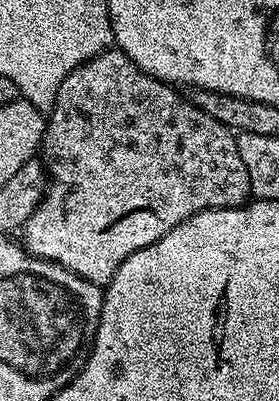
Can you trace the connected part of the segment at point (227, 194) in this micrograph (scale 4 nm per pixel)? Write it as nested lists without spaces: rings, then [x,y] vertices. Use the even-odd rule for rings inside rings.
[[[110,50],[100,52],[95,58],[91,58],[85,64],[81,64],[75,70],[71,70],[71,74],[67,74],[67,78],[63,78],[63,86],[59,86],[59,94],[55,98],[52,108],[48,109],[47,119],[45,121],[45,135],[41,137],[41,146],[39,149],[40,159],[43,161],[47,173],[47,183],[45,185],[45,194],[41,201],[37,203],[37,208],[31,214],[31,218],[25,223],[23,229],[23,243],[28,252],[32,256],[37,256],[41,260],[50,260],[59,266],[63,266],[67,270],[71,270],[75,274],[79,274],[79,278],[83,278],[87,282],[104,286],[111,282],[111,278],[115,274],[115,270],[119,270],[119,266],[123,266],[123,262],[127,258],[131,258],[131,254],[135,254],[135,250],[143,250],[143,246],[151,246],[155,242],[159,242],[159,238],[163,238],[163,234],[167,234],[171,230],[175,230],[175,226],[179,226],[179,222],[183,222],[187,218],[191,218],[195,214],[199,214],[203,210],[215,210],[216,208],[239,208],[242,204],[250,199],[249,179],[247,178],[247,166],[243,166],[243,158],[239,158],[239,146],[237,145],[237,137],[227,126],[223,126],[219,122],[215,122],[215,118],[211,118],[211,114],[203,114],[203,110],[199,110],[193,105],[192,99],[180,96],[176,87],[163,83],[153,76],[148,76],[143,70],[139,70],[139,66],[135,66],[135,62],[131,62],[131,58],[127,58],[127,54],[123,54],[119,50]]]

